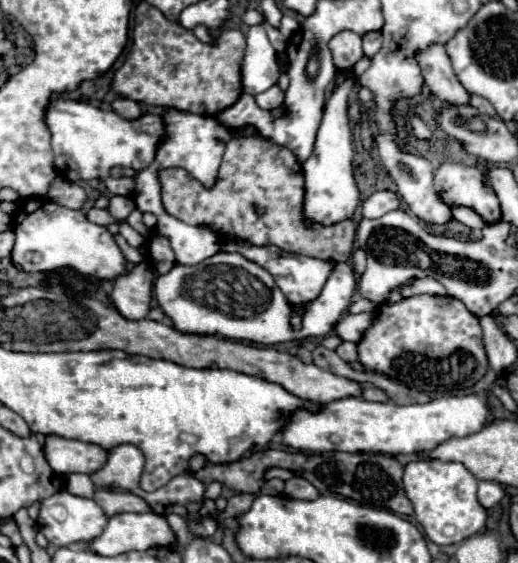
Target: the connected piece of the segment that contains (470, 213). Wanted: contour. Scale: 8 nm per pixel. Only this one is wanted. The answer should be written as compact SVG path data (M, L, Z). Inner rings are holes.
M454 207L454 219L472 229L482 229L486 225L486 221L474 209L468 209L468 207Z

